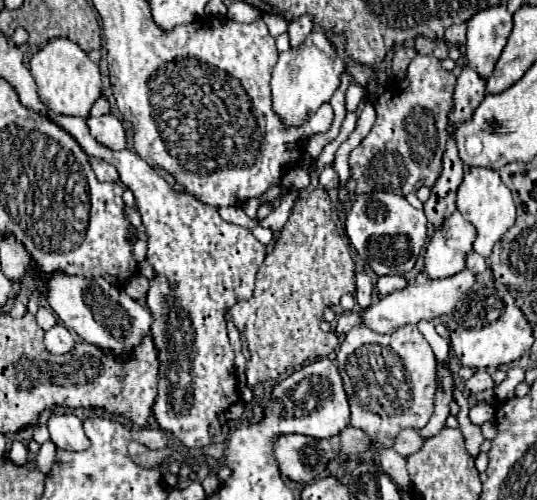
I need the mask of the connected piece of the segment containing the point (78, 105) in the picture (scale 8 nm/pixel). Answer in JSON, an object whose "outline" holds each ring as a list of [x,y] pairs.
{"outline":[[[56,38],[40,48],[30,60],[30,72],[36,80],[40,100],[56,114],[88,118],[92,104],[102,96],[100,68],[88,58],[88,54],[70,38]]]}

